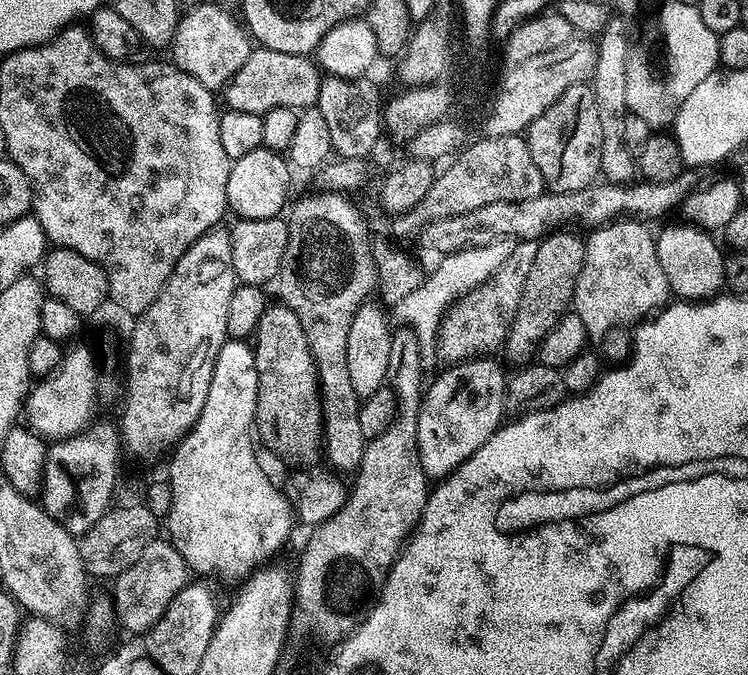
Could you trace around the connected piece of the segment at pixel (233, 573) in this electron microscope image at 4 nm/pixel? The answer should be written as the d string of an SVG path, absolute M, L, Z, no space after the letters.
M225 340L222 350L216 359L214 374L210 378L210 390L206 398L206 406L202 406L202 414L198 422L190 429L188 435L175 445L171 453L172 465L168 468L166 479L172 485L172 509L169 510L166 523L168 523L167 535L170 537L173 546L180 551L182 558L187 562L189 569L193 573L201 572L204 576L217 576L220 580L237 580L243 582L248 579L257 569L261 567L284 543L288 540L288 535L292 532L292 520L294 524L294 508L278 489L272 485L273 477L262 472L262 467L258 464L258 448L254 443L254 425L256 422L256 399L258 398L258 370L256 369L256 354L251 343L243 340Z

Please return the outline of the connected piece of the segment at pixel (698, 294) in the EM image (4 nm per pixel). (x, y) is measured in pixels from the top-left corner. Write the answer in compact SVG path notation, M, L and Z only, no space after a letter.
M696 226L684 227L688 228L668 228L661 236L655 237L658 262L662 266L662 274L666 274L669 289L675 295L677 292L681 301L703 302L724 288L726 256L720 253L721 245L716 245L707 231Z

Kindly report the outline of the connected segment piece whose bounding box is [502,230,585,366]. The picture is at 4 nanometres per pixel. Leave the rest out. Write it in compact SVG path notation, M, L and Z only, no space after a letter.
M557 230L539 241L534 266L530 266L530 275L526 278L522 298L502 345L503 355L508 355L516 366L527 365L537 355L548 331L569 311L576 277L580 275L584 265L585 241L579 240L574 233L568 231L572 230Z

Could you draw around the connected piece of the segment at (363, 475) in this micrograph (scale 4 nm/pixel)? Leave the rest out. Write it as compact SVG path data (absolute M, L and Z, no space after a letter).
M408 326L397 327L392 332L392 347L399 350L394 360L394 389L398 397L399 411L388 429L365 443L364 456L354 476L356 485L351 485L347 502L342 506L342 510L338 510L338 514L326 518L309 531L312 533L298 556L304 561L304 568L298 564L294 568L294 586L297 588L340 588L340 592L344 592L344 600L348 600L348 612L352 612L352 620L358 621L359 625L364 623L364 619L380 603L380 595L388 583L388 571L392 569L406 541L420 523L430 491L430 477L422 470L416 433L422 399L418 338Z

